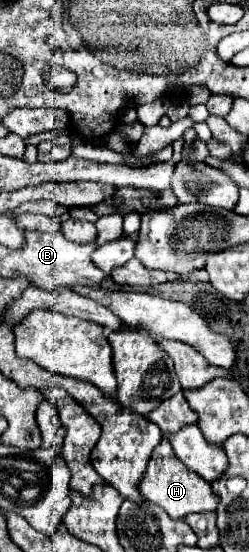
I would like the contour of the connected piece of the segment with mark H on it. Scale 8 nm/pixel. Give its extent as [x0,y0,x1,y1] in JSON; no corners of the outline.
[138,437,218,519]

